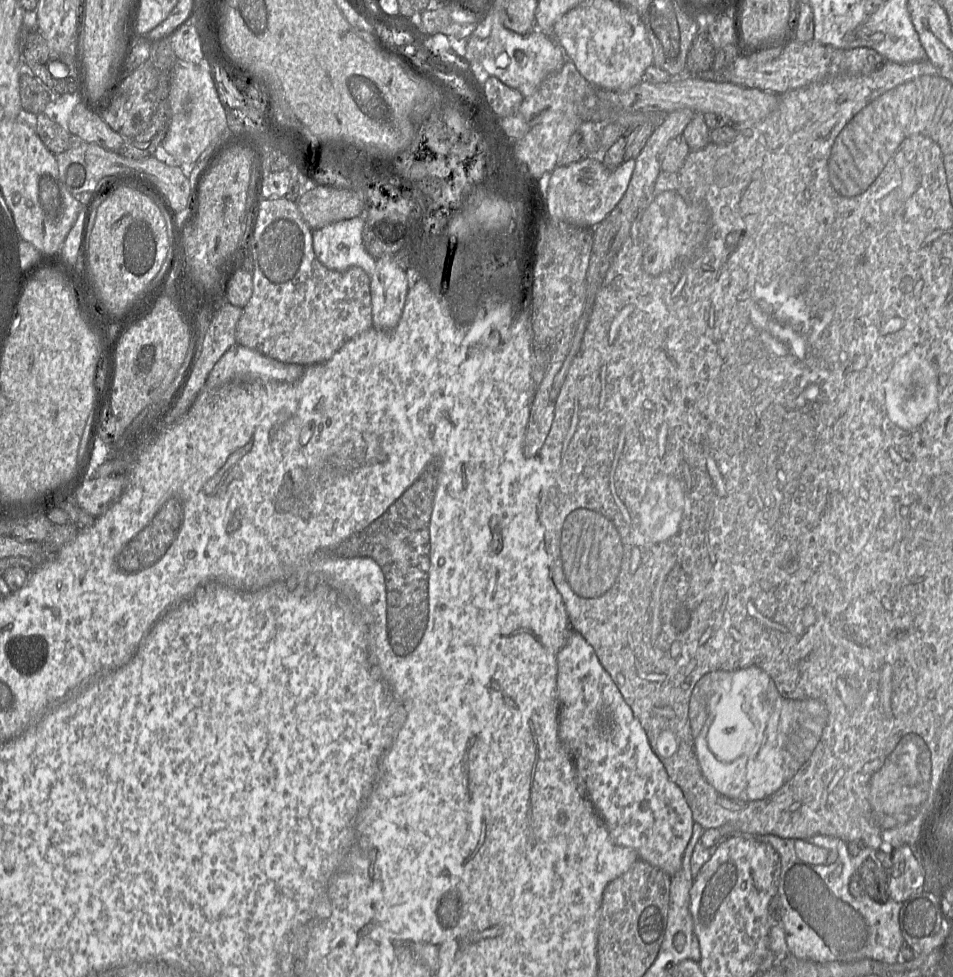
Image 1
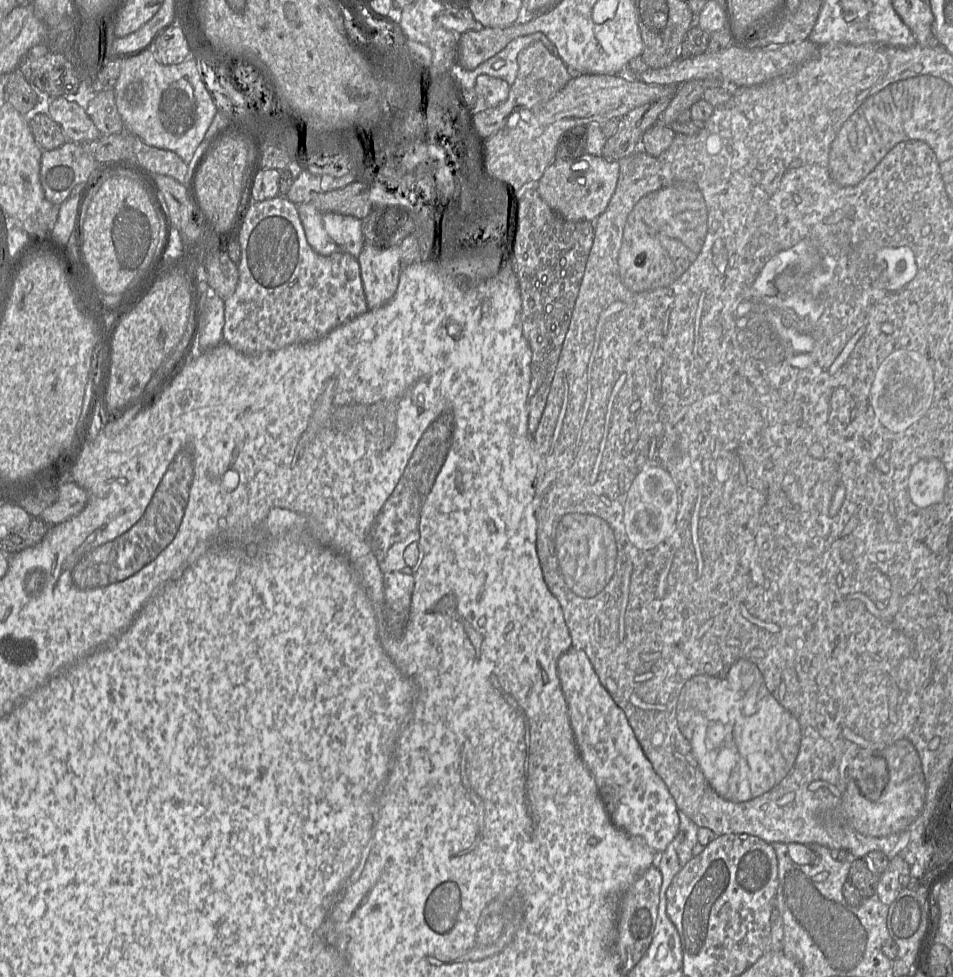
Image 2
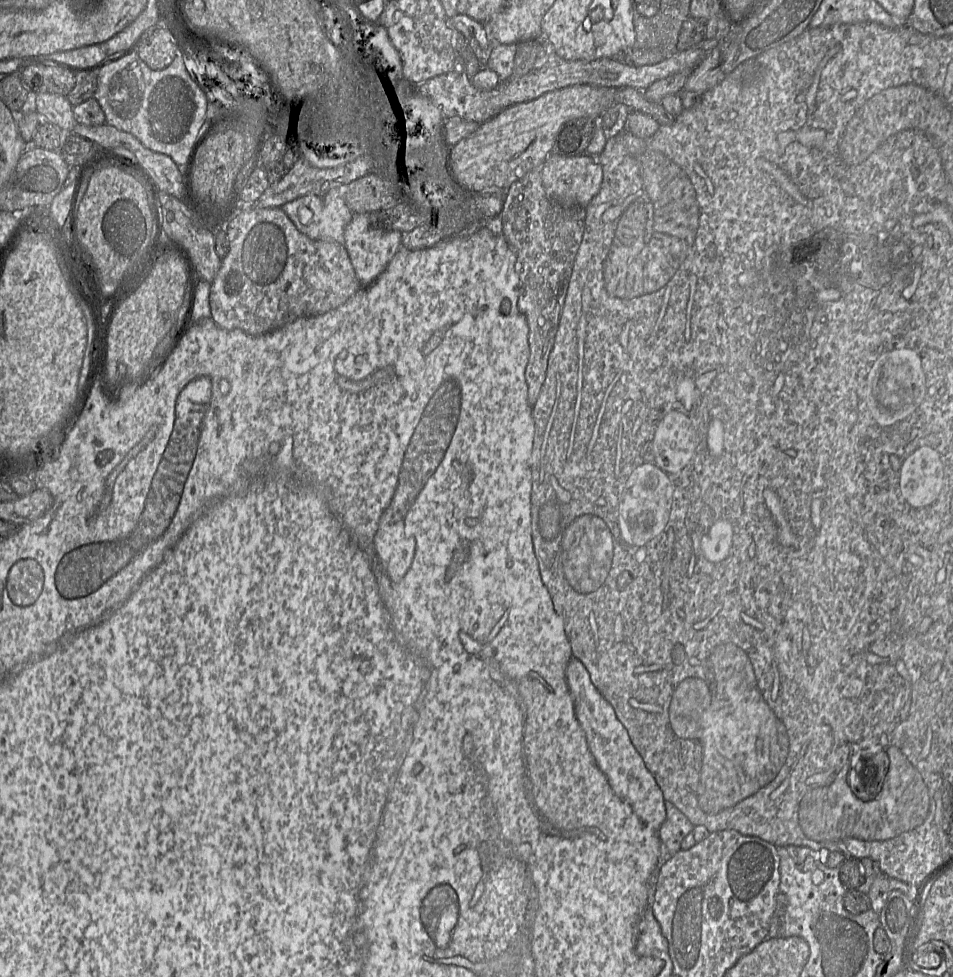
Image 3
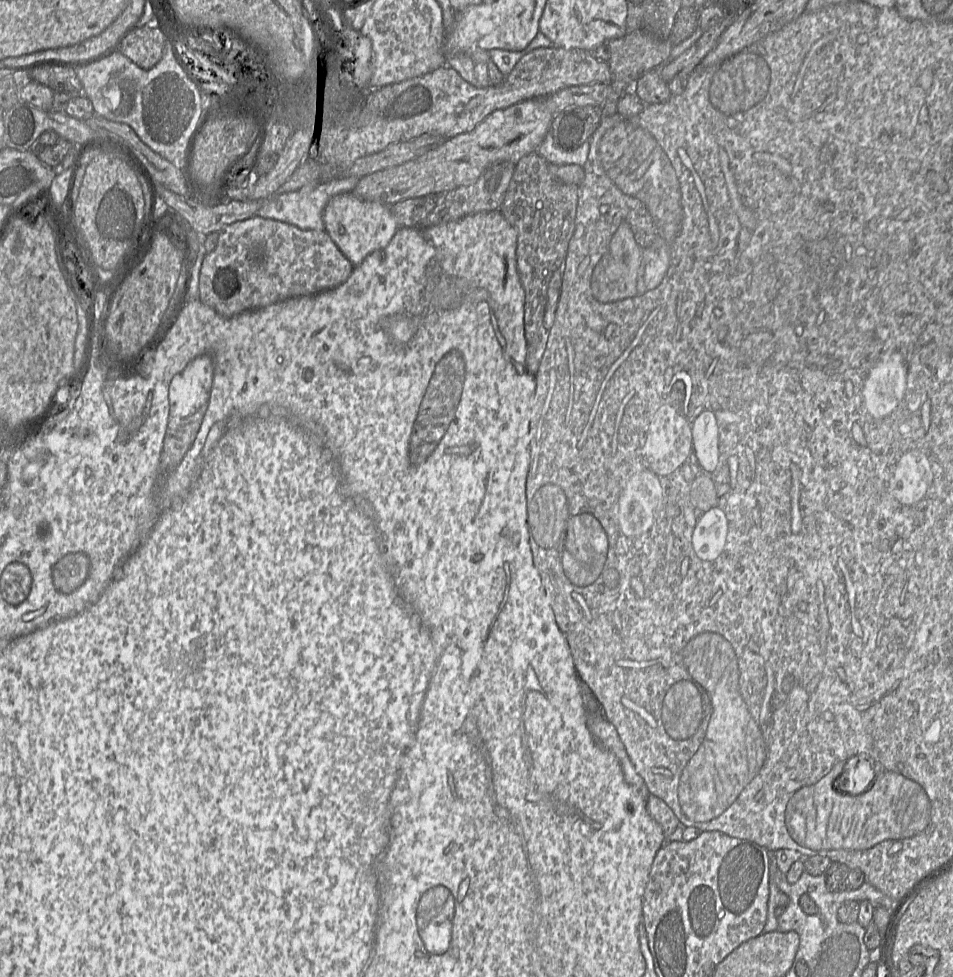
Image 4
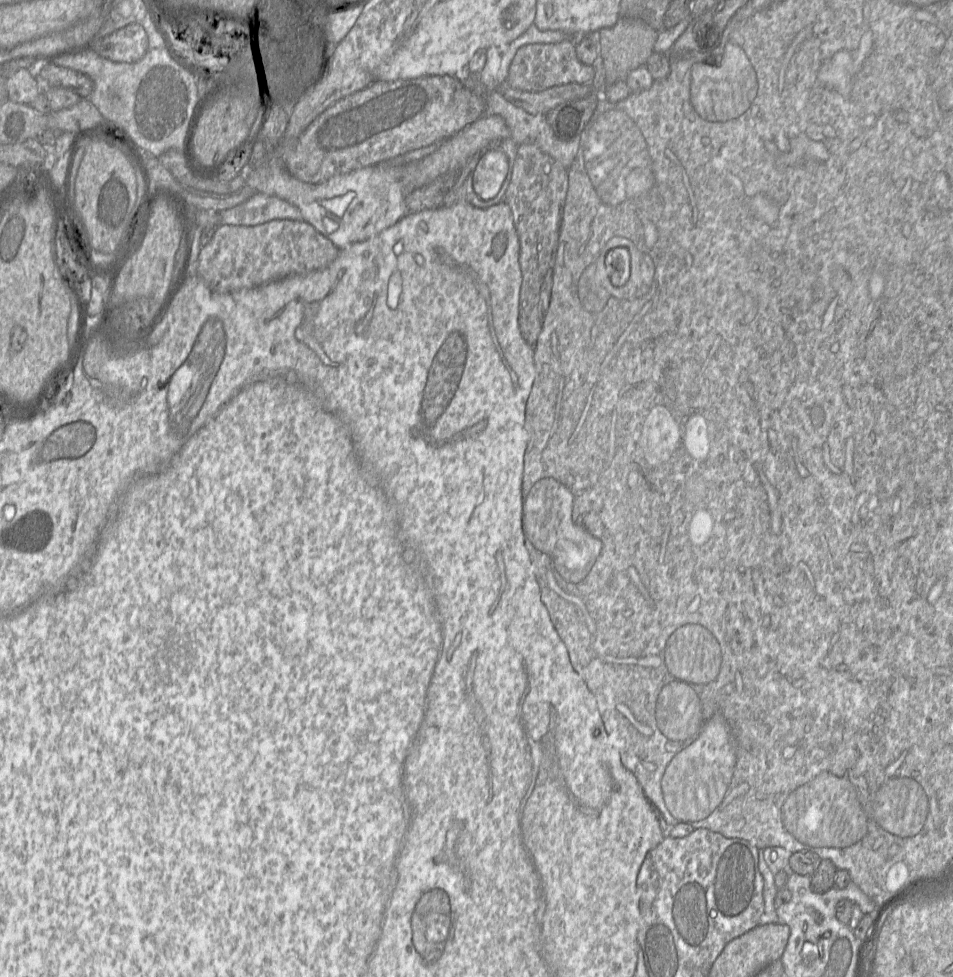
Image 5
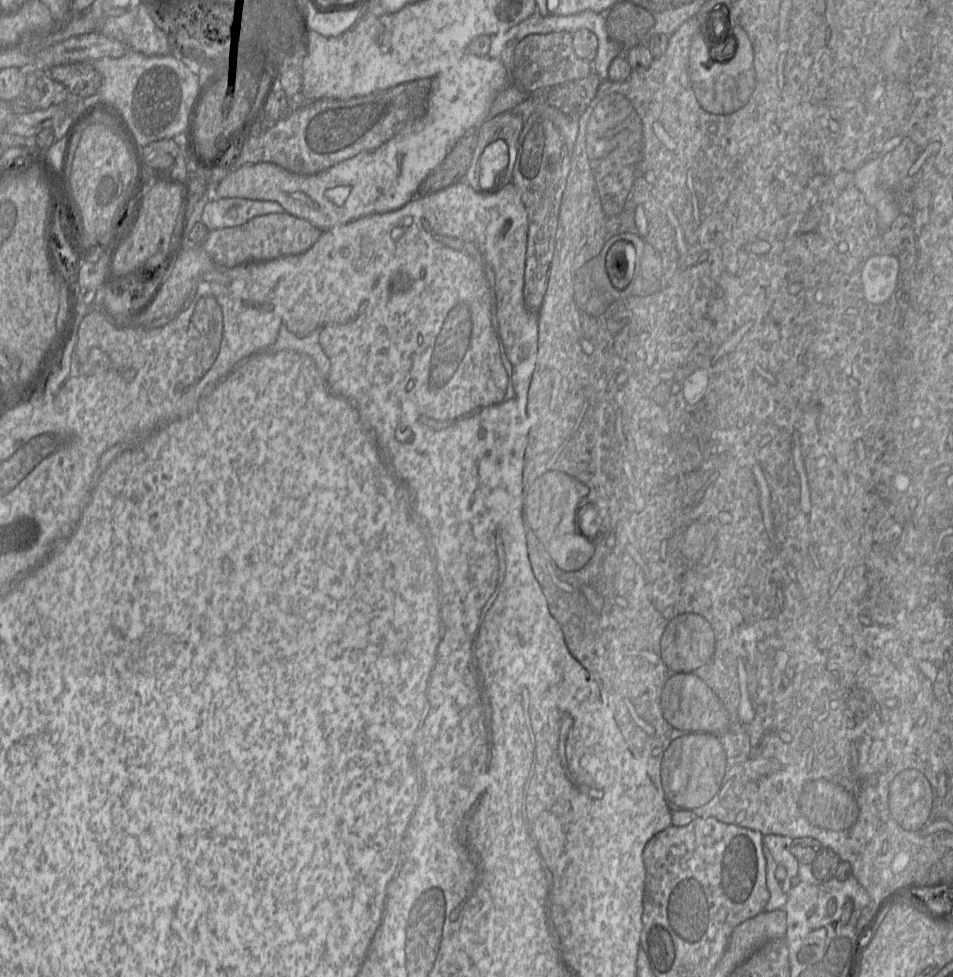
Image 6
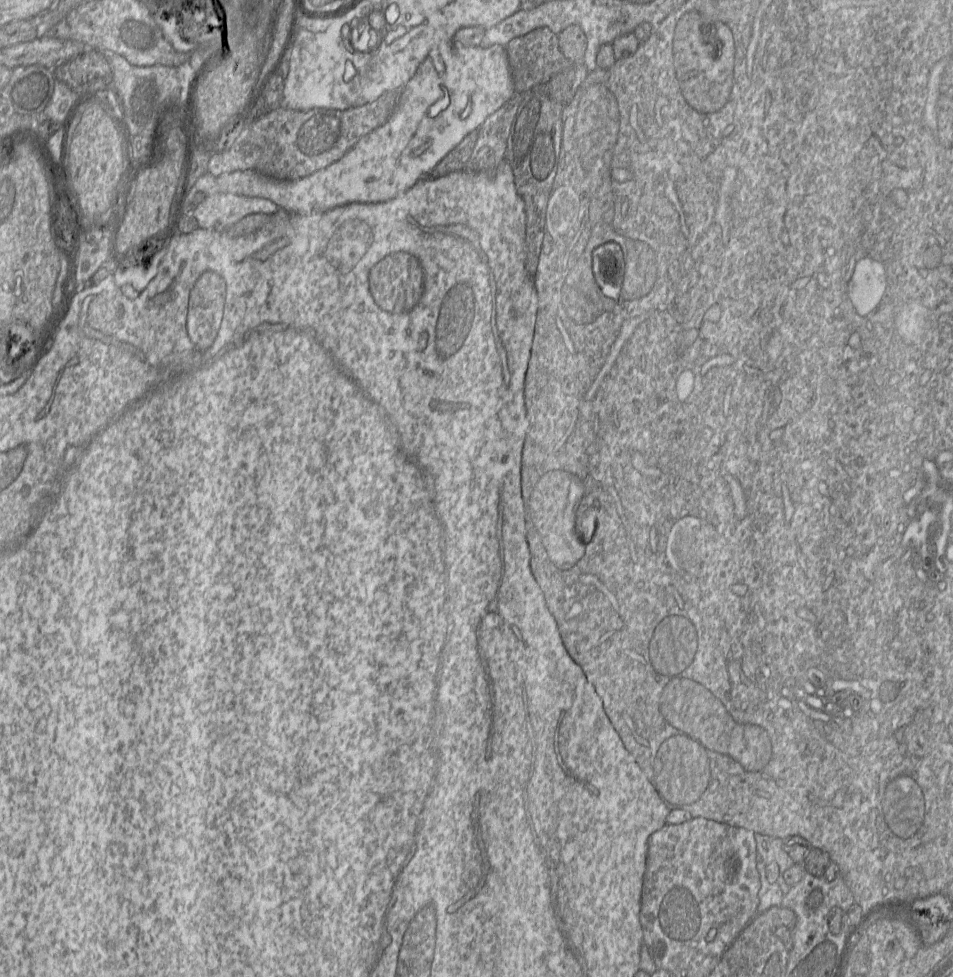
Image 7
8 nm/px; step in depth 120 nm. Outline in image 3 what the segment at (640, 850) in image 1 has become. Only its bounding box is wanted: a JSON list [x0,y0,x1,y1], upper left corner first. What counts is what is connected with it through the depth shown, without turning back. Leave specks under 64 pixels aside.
[566,656,666,831]

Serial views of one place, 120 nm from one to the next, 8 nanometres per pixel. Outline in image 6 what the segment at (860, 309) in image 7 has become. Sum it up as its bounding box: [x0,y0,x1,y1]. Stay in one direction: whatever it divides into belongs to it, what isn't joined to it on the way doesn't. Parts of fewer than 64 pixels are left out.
[861,254,897,305]

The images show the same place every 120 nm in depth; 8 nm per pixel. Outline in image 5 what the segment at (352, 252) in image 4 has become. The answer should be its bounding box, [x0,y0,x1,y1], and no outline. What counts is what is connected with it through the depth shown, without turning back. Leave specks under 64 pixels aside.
[246,155,408,249]

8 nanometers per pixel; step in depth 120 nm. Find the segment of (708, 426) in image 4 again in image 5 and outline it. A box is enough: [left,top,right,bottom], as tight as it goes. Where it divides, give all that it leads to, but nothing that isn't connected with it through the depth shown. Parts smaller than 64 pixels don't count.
[682,414,709,461]

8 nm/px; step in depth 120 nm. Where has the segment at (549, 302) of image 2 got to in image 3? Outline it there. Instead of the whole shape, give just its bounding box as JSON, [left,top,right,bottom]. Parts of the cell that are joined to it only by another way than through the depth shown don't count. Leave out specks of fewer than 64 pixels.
[500,169,585,407]

